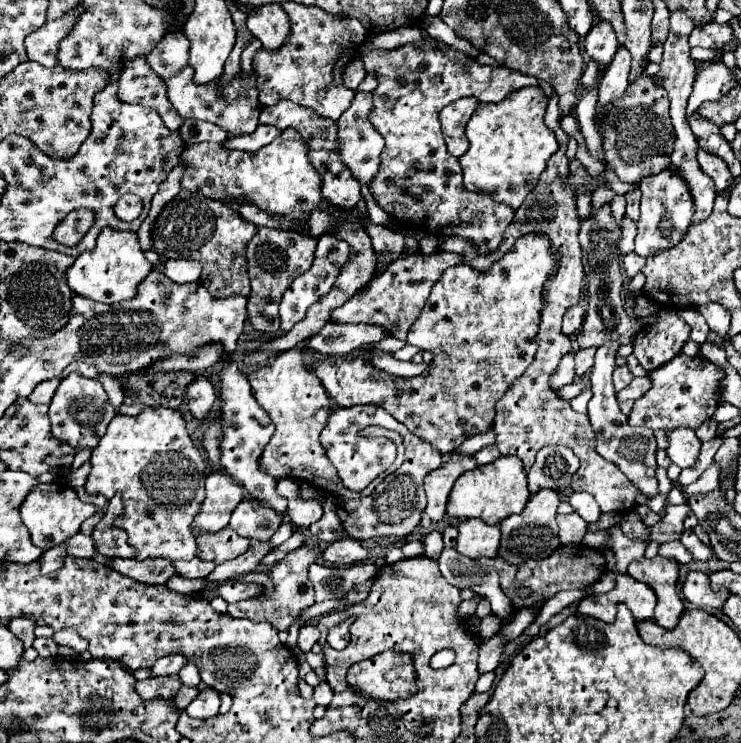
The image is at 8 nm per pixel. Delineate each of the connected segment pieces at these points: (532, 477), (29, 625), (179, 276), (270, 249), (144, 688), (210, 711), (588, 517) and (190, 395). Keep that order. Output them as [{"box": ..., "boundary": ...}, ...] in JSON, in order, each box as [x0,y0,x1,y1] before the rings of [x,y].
[{"box":[528,446,578,494],"boundary":[[[544,446],[536,454],[534,466],[528,470],[528,490],[530,490],[530,494],[536,494],[538,490],[544,490],[544,488],[566,490],[570,486],[576,470],[578,470],[578,458],[570,448],[566,448],[566,446]]]},{"box":[8,618,36,648],"boundary":[[[12,618],[8,622],[8,630],[20,638],[24,642],[24,648],[30,648],[32,642],[34,642],[34,628],[36,628],[36,622],[32,622],[30,618]]]},{"box":[164,260,202,284],"boundary":[[[166,260],[164,262],[164,274],[178,284],[198,282],[202,272],[202,264],[196,260]]]},{"box":[246,228,316,332],"boundary":[[[258,228],[256,236],[246,246],[246,258],[248,258],[248,278],[250,278],[250,296],[248,296],[248,318],[250,324],[260,332],[278,332],[280,330],[280,318],[278,318],[278,304],[290,282],[304,274],[314,260],[316,250],[316,238],[296,234],[296,232],[284,232],[284,230],[270,230],[270,228]]]},{"box":[136,674,182,700],"boundary":[[[178,674],[156,676],[156,678],[136,682],[136,690],[144,700],[152,700],[152,698],[158,698],[158,696],[166,698],[166,700],[174,700],[180,686],[182,686],[182,680],[180,680]]]},{"box":[186,688,220,718],"boundary":[[[202,688],[194,702],[186,708],[186,712],[192,718],[212,718],[218,714],[218,708],[220,708],[218,692],[212,688]]]},{"box":[568,492,600,522],"boundary":[[[572,492],[568,502],[572,504],[572,508],[586,520],[586,522],[596,522],[600,518],[600,508],[598,508],[598,502],[586,494],[586,492]]]},{"box":[186,374,216,418],"boundary":[[[194,374],[194,380],[186,388],[186,398],[188,398],[188,408],[196,418],[204,418],[216,400],[214,386],[210,380],[202,374]]]}]

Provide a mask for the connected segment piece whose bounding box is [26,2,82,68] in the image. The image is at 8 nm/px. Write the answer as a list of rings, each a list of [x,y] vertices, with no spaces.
[[[82,2],[72,8],[70,12],[66,12],[62,18],[46,22],[40,30],[32,32],[26,38],[26,50],[28,50],[28,58],[34,62],[40,62],[42,66],[54,68],[58,66],[58,50],[60,50],[60,42],[70,34],[72,26],[76,24],[78,16],[82,10]]]

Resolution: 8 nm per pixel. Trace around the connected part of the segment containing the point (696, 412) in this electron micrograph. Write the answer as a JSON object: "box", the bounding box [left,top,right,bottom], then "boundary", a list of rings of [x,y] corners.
{"box":[628,354,720,430],"boundary":[[[678,354],[664,366],[650,372],[652,388],[634,402],[634,408],[628,416],[628,422],[632,426],[646,426],[652,430],[672,430],[676,426],[688,426],[698,428],[702,422],[712,418],[714,410],[718,408],[718,382],[720,382],[720,370],[702,358],[690,358],[684,354]]]}

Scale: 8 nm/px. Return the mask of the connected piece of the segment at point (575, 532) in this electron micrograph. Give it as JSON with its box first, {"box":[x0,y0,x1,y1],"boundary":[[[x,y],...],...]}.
{"box":[556,512,586,546],"boundary":[[[576,512],[566,514],[566,516],[558,514],[556,520],[558,520],[558,526],[560,526],[558,538],[560,538],[562,546],[566,546],[566,544],[580,544],[582,542],[582,538],[586,534],[586,522]]]}

